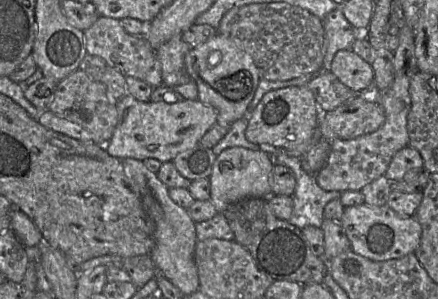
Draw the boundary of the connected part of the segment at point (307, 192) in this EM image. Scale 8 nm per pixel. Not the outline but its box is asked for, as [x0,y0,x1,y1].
[265,147,342,230]

